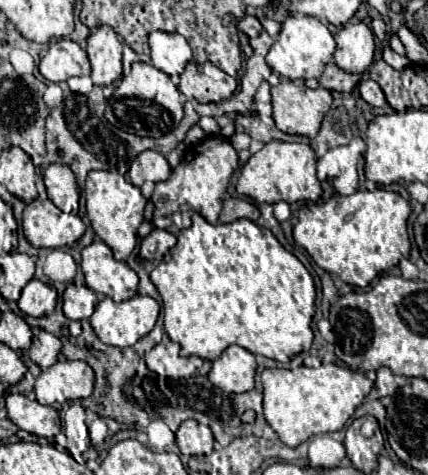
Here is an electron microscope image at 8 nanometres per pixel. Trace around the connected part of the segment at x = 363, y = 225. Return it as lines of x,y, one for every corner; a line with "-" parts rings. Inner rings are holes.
383,187
375,191
357,191
349,197
333,195
325,203
305,203
299,209
293,237
297,245
307,249
321,269
337,275
349,285
367,287
379,273
399,265
403,257
409,257
409,215
409,201

